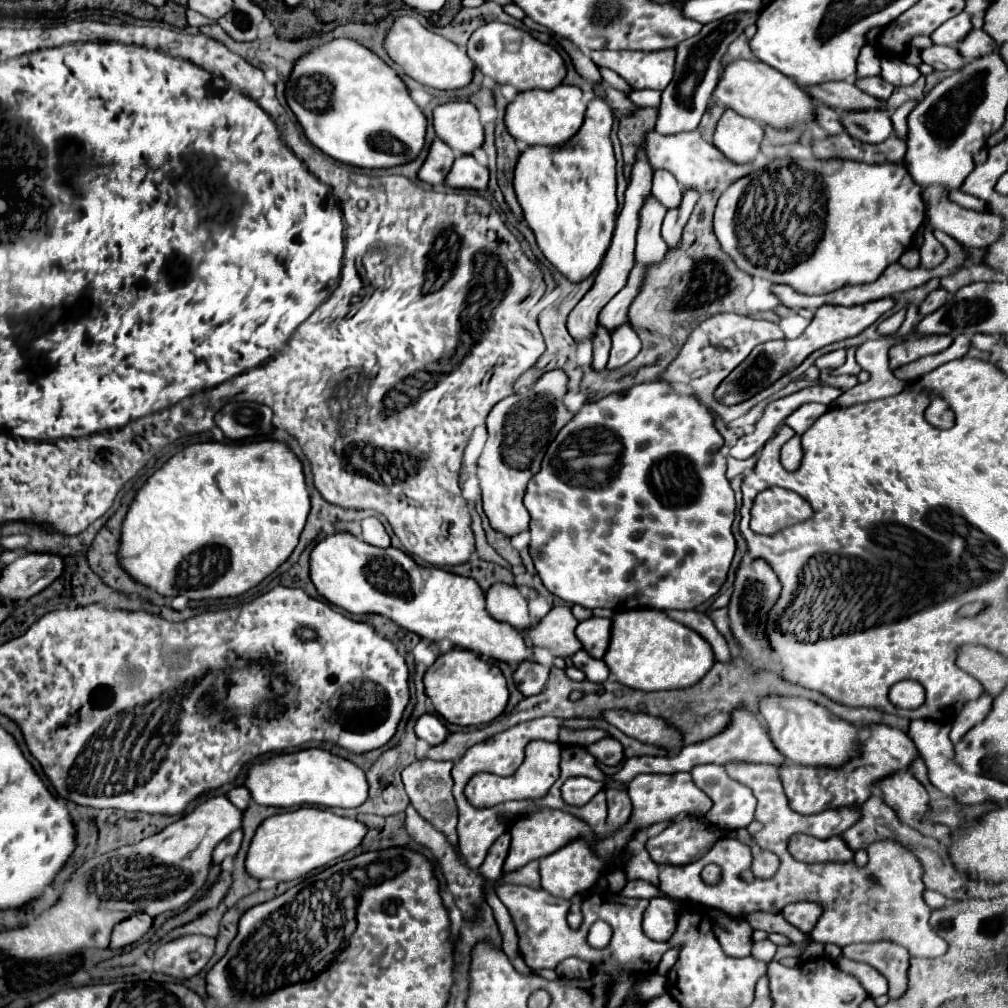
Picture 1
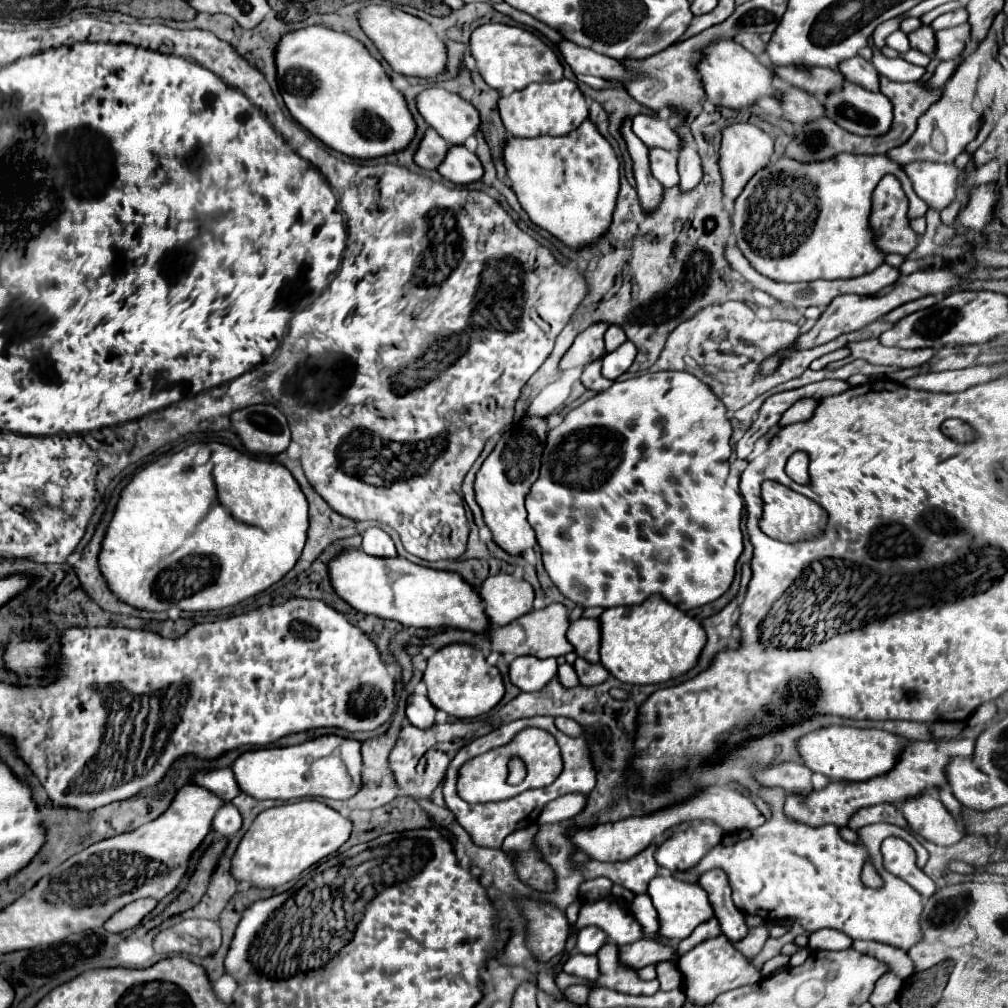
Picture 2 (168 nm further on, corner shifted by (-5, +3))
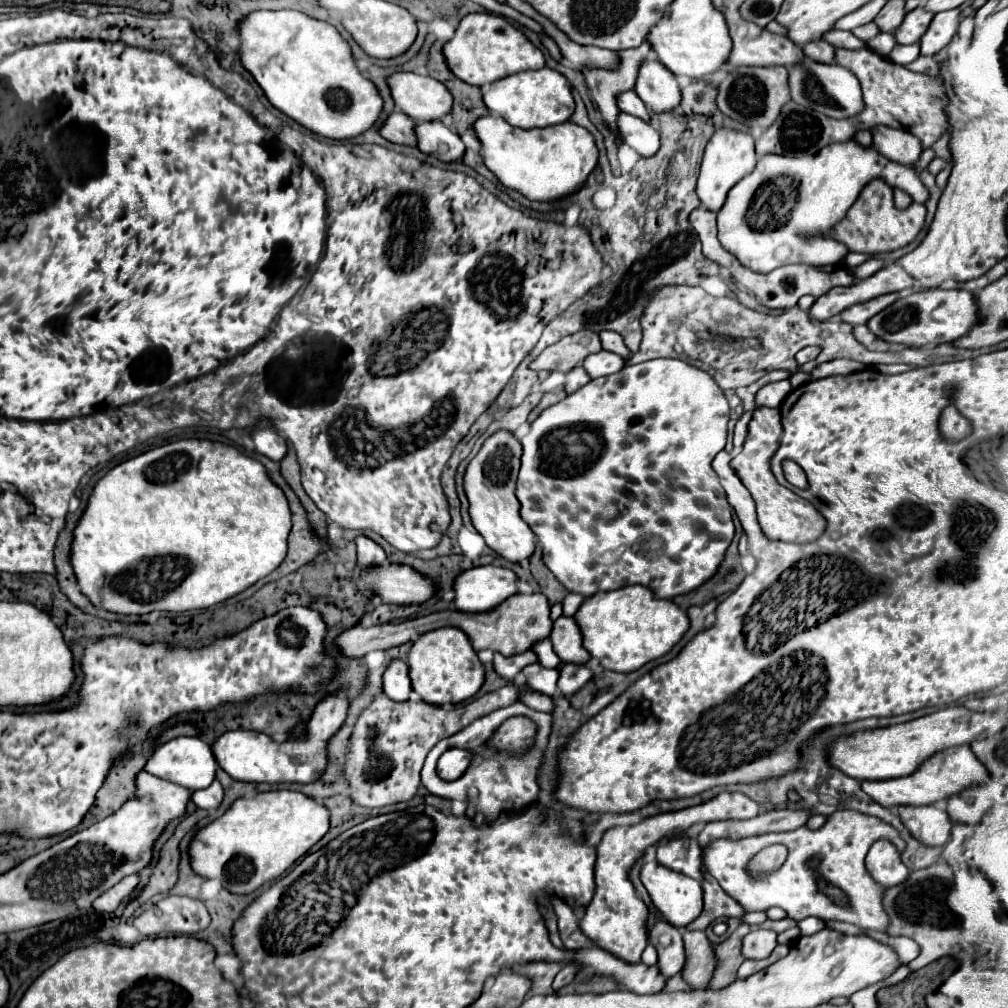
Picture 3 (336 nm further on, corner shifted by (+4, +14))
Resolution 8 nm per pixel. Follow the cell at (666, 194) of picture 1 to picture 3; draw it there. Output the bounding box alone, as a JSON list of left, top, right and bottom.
[618,112,660,158]

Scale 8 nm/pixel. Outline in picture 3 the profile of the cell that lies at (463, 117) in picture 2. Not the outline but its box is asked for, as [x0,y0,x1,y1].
[388,72,452,122]

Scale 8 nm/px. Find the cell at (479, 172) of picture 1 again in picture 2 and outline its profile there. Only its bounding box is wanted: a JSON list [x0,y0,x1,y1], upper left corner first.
[437,145,483,183]

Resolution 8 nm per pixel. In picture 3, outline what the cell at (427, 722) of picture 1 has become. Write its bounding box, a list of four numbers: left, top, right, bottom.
[384,660,412,702]

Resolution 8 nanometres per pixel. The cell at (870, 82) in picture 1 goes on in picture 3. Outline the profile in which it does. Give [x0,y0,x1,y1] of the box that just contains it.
[802,42,836,64]

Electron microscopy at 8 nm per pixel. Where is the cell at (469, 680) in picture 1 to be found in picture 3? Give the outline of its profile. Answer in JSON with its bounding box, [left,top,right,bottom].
[408,628,486,706]

